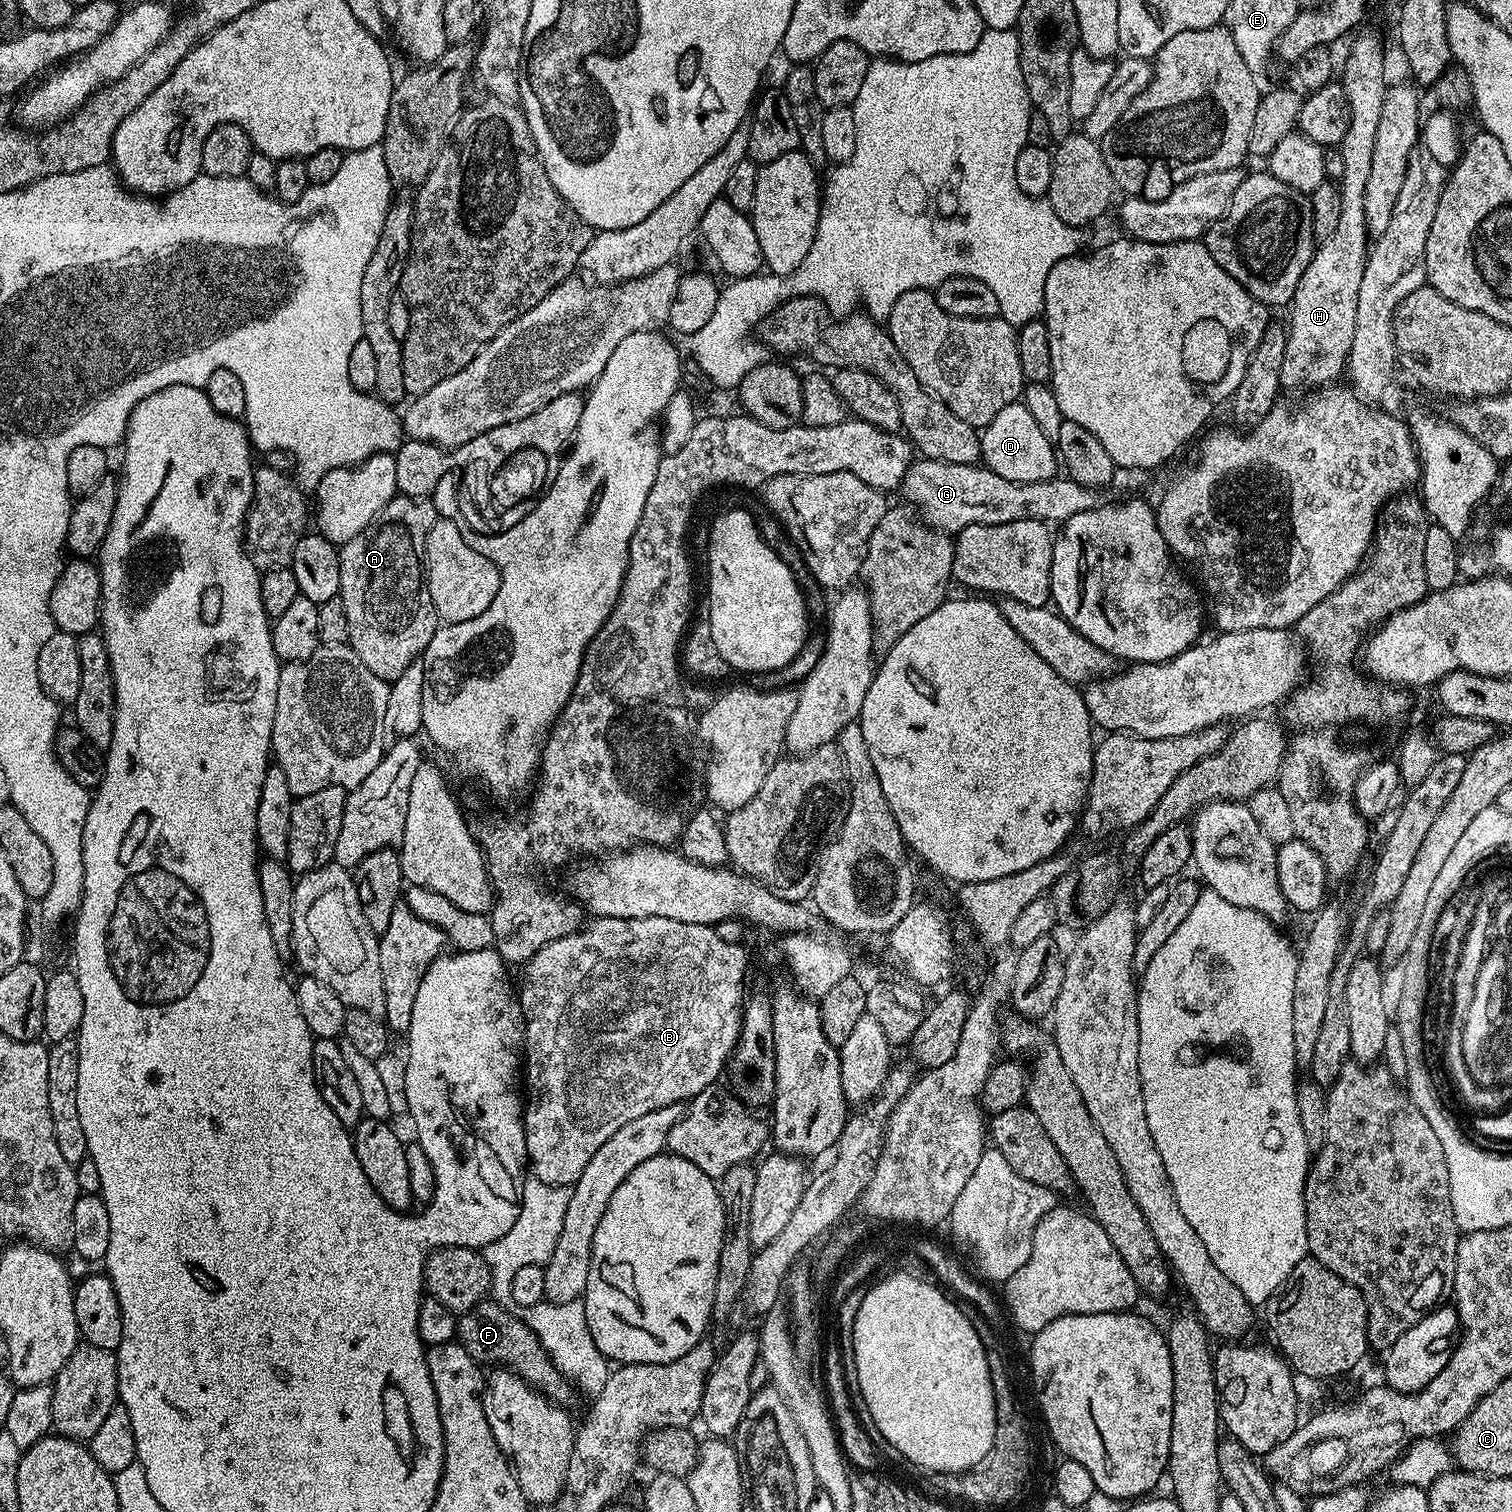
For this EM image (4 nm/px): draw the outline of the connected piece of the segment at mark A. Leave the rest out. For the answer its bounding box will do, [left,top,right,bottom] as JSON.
[340,495,438,682]

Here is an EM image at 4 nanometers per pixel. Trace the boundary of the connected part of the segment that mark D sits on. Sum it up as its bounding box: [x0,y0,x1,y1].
[979,402,1058,482]

